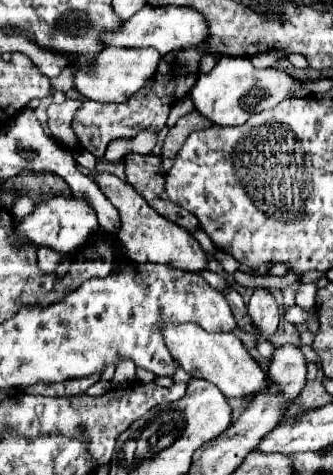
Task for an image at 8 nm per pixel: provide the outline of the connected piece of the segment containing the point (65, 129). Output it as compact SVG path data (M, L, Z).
M66 100L64 104L50 104L48 108L48 128L52 138L72 152L78 148L78 138L72 128L72 118L80 106L82 100Z

